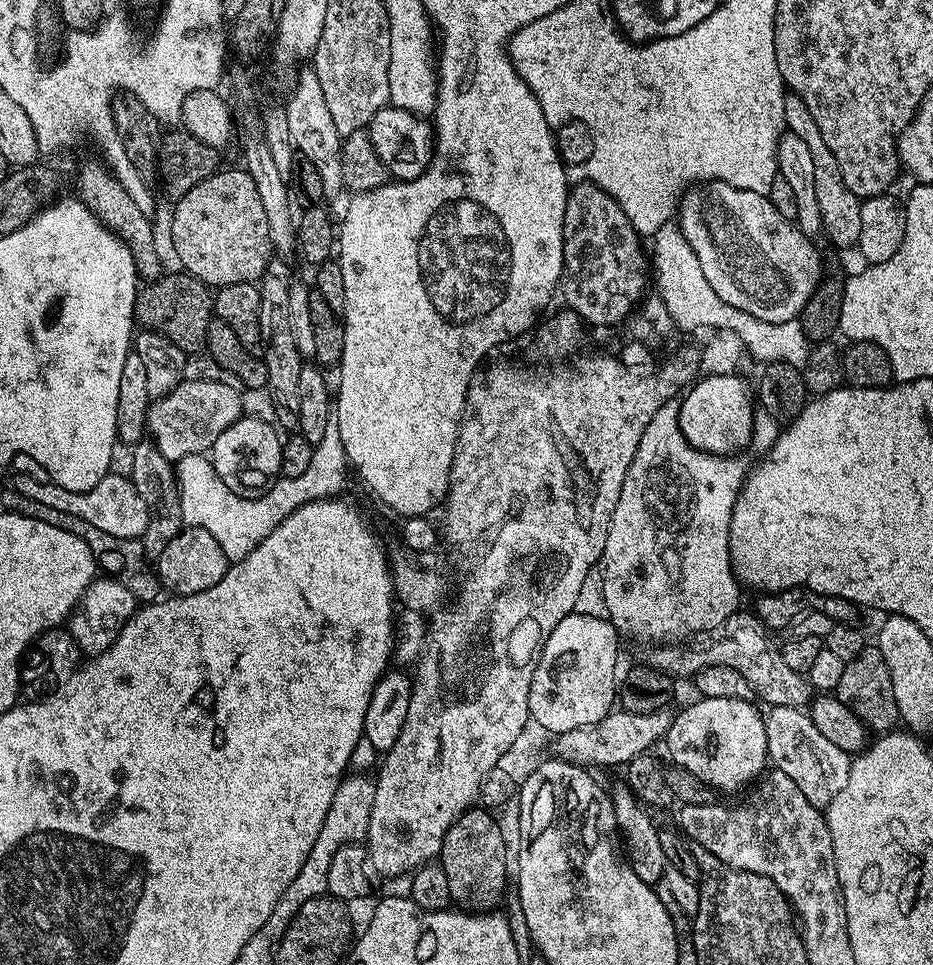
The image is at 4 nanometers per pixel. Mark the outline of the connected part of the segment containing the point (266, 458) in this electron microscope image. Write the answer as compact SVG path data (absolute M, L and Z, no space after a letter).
M241 415L239 420L218 434L210 449L210 459L218 478L222 478L234 494L253 497L269 492L280 476L282 436L271 423L268 425L266 421L248 415Z

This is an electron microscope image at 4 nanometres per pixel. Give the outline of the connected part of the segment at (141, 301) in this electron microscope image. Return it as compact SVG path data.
M176 270L173 276L161 275L144 287L136 293L135 323L141 329L161 332L186 354L203 353L208 327L214 318L214 296L209 285L183 270Z

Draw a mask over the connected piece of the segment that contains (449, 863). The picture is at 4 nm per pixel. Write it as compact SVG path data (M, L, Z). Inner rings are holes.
M473 806L463 812L446 830L440 847L438 863L446 870L450 881L450 894L461 909L477 914L487 913L504 896L504 887L509 887L506 872L506 845L502 842L496 816L481 806Z

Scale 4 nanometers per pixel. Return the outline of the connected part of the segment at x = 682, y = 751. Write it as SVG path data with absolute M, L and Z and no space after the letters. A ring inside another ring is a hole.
M696 698L689 708L677 711L666 737L671 763L690 770L717 793L747 789L769 763L764 716L754 705L752 700L738 698Z

